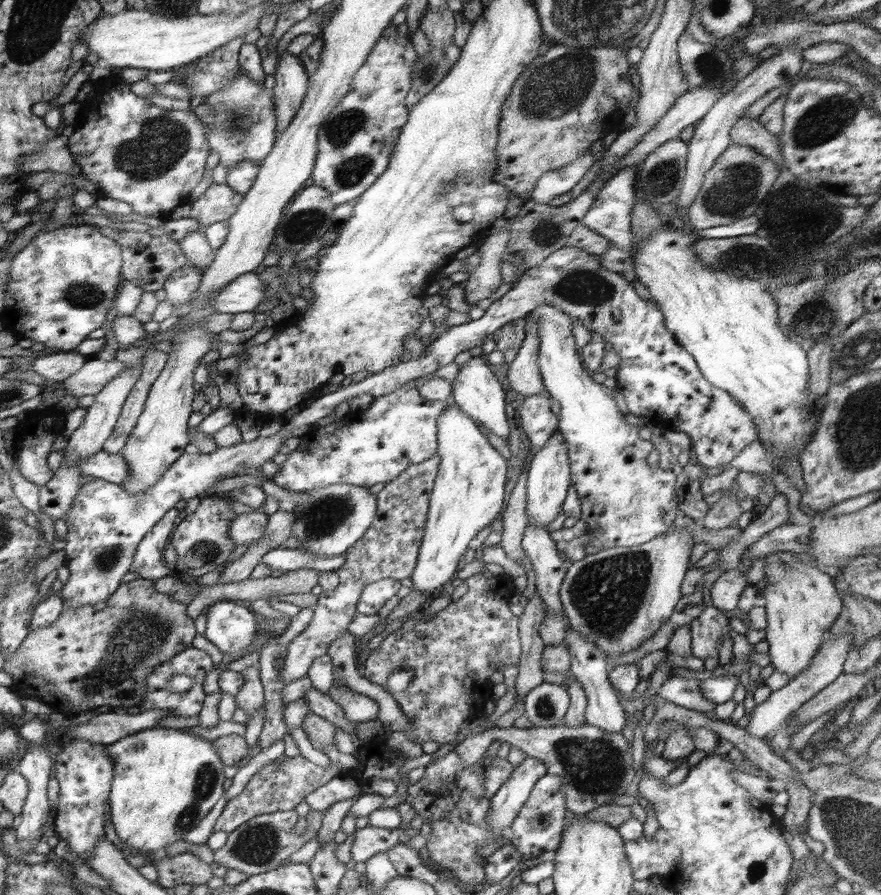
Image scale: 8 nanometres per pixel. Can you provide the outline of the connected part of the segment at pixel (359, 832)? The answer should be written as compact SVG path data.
M368 825L362 829L356 829L356 835L352 849L352 859L356 862L365 862L372 855L387 852L390 847L399 843L402 831L399 828L383 829Z

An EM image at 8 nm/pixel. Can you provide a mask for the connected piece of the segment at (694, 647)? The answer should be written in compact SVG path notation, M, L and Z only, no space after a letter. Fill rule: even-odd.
M705 605L704 611L691 623L691 650L695 657L704 659L705 674L712 673L718 666L718 642L732 628L729 618L714 605Z

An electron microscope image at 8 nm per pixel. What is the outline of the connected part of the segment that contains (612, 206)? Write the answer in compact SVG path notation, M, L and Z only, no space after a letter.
M632 165L619 170L615 175L608 178L603 184L603 188L598 191L598 195L596 195L597 200L582 219L582 225L587 226L590 230L597 232L610 241L607 252L599 255L601 265L612 272L617 272L626 277L630 284L637 280L632 258L634 248L631 231L632 207L638 202L634 191L636 171L637 167Z

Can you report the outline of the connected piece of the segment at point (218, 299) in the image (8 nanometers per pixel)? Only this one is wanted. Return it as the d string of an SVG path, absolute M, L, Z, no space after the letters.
M246 273L213 294L216 313L254 312L265 298L265 284L257 273Z

